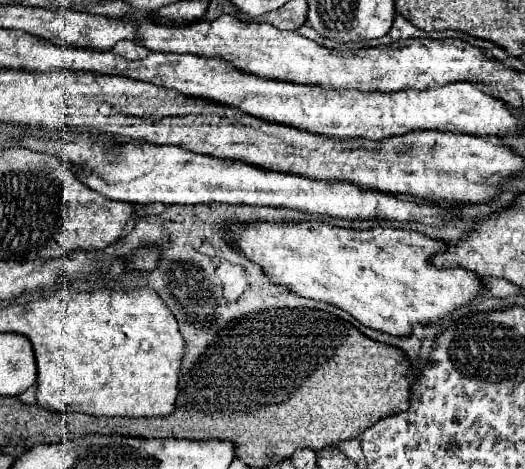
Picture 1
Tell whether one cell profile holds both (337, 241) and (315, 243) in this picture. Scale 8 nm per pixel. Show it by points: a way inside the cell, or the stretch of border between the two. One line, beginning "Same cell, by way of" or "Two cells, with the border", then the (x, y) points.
Same cell, by way of (326, 245)

